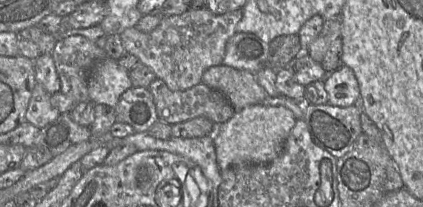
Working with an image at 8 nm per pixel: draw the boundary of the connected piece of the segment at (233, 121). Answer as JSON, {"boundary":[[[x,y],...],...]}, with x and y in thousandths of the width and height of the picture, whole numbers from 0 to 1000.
{"boundary":[[[617,498],[556,536],[534,589],[508,599],[513,657],[506,671],[506,705],[520,821],[548,797],[643,783],[667,734],[671,691],[697,594],[695,551],[667,512],[634,512]]]}

